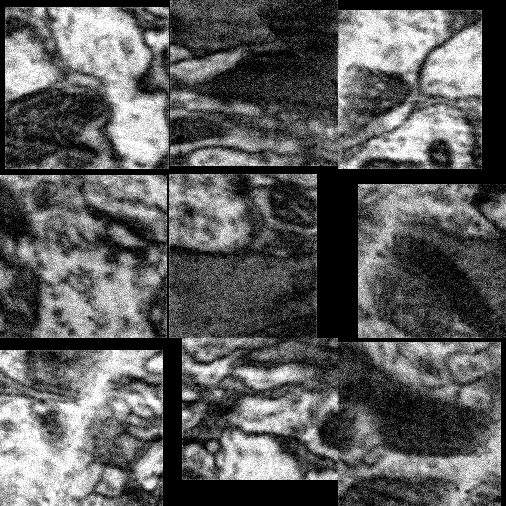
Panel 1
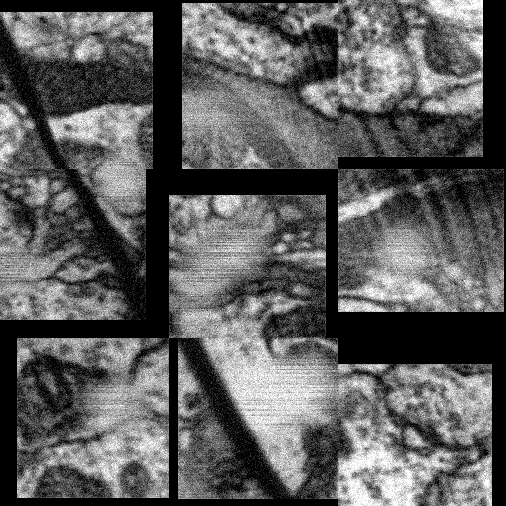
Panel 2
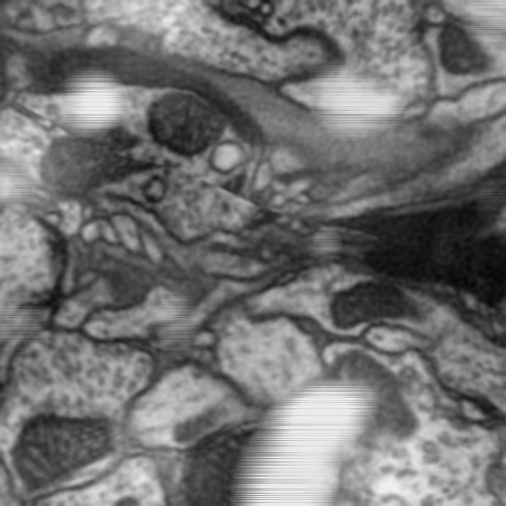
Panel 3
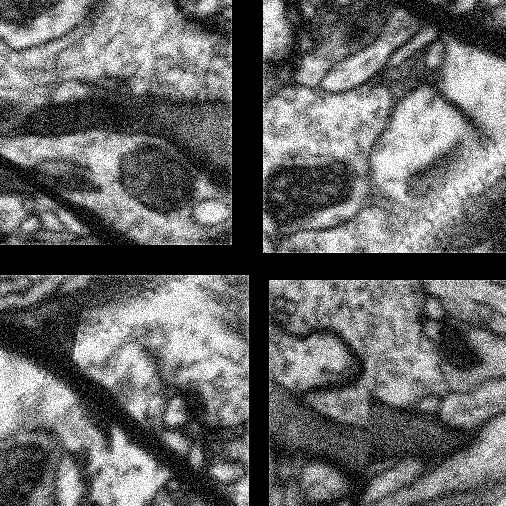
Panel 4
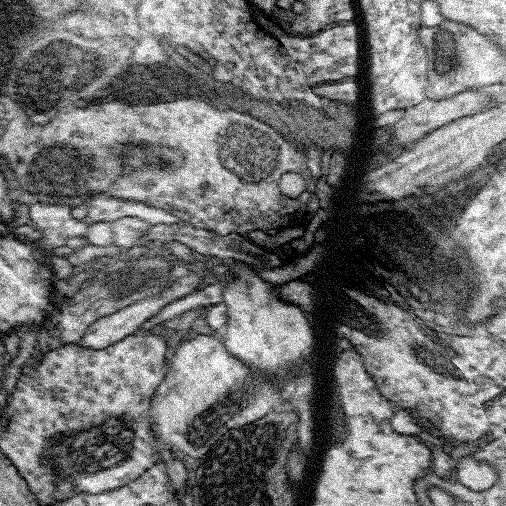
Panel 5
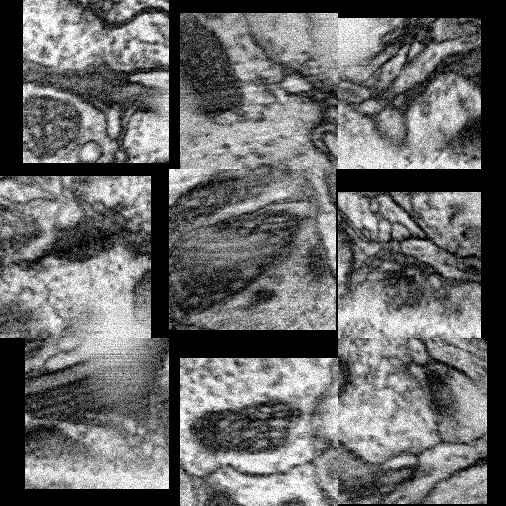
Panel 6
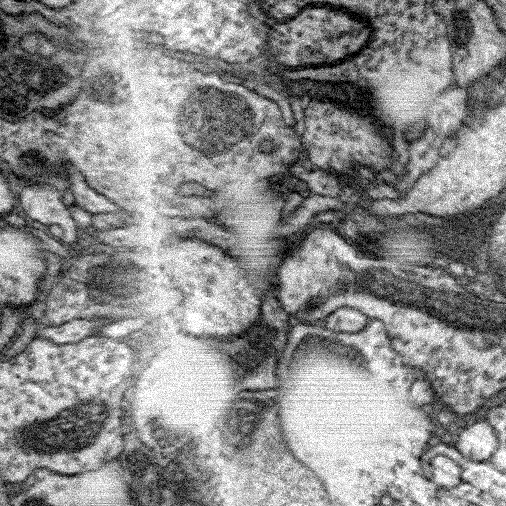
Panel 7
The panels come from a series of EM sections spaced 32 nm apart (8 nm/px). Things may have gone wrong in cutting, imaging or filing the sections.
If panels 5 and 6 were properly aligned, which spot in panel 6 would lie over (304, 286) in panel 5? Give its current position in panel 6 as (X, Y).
(392, 113)

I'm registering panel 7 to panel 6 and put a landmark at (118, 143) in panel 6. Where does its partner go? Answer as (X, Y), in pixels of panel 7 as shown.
(299, 137)

